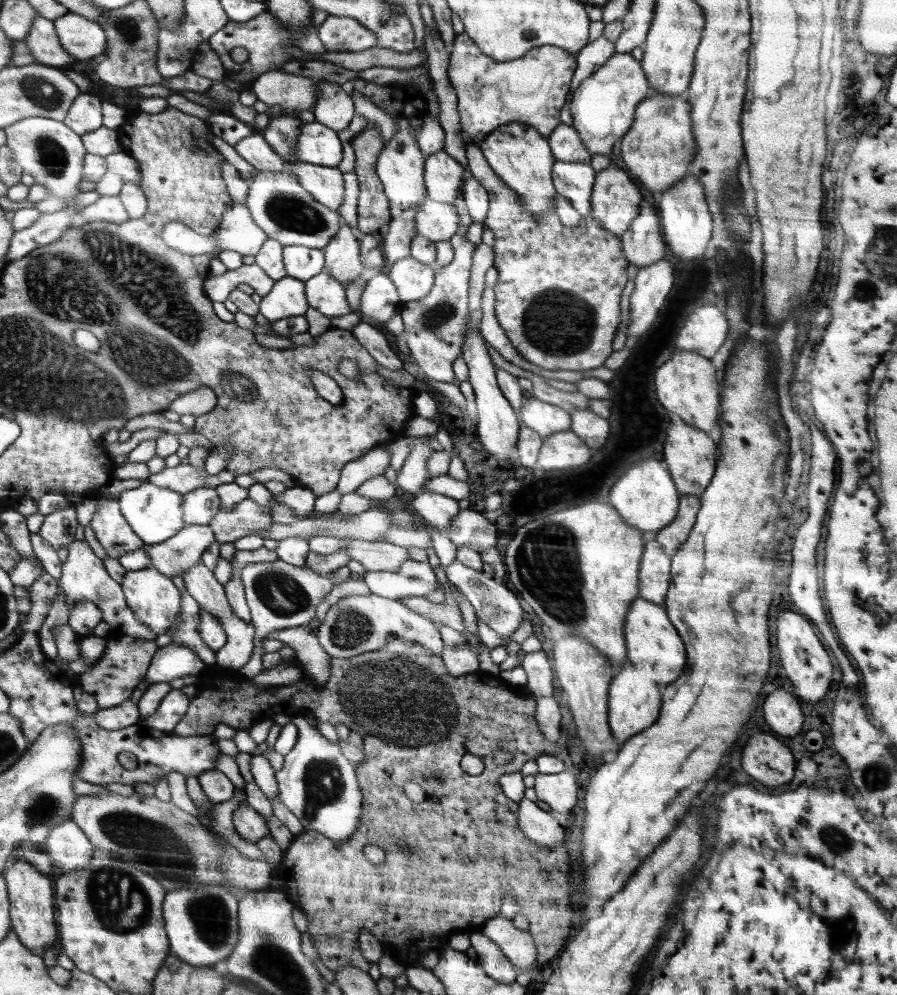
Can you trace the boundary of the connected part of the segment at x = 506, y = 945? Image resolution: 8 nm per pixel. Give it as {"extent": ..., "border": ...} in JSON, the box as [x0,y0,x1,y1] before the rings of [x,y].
{"extent":[480,914,537,975],"border":[[[500,914],[487,920],[480,929],[514,964],[516,975],[533,970],[537,962],[537,948],[530,931],[516,928],[512,919]]]}

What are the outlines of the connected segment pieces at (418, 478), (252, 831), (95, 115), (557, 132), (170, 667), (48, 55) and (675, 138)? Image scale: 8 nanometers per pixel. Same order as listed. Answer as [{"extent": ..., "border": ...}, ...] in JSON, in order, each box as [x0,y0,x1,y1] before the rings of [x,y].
[{"extent":[396,437,434,495],"border":[[[421,437],[411,439],[414,446],[396,475],[396,486],[416,495],[424,492],[423,486],[431,477],[427,469],[427,460],[434,450],[428,447],[426,440],[422,441]]]},{"extent":[233,798,270,844],"border":[[[243,798],[243,802],[233,813],[233,825],[235,831],[252,844],[256,844],[270,833],[266,819],[250,807],[246,798]]]},{"extent":[63,93,103,134],"border":[[[82,93],[70,106],[63,124],[79,134],[97,130],[103,126],[102,103],[95,94]]]},{"extent":[547,123,593,164],"border":[[[561,123],[547,139],[556,161],[591,164],[593,156],[584,146],[582,139],[573,126]]]},{"extent":[145,642,207,686],"border":[[[172,642],[157,649],[145,681],[150,686],[174,678],[200,676],[207,669],[200,659],[190,647]]]},{"extent":[24,14,76,69],"border":[[[41,14],[34,18],[33,28],[24,40],[24,44],[28,46],[29,52],[32,52],[36,63],[69,69],[76,60],[66,52],[66,48],[62,48],[54,21],[48,20]]]},{"extent":[621,92,697,193],"border":[[[651,92],[636,107],[630,130],[623,136],[621,155],[624,164],[651,193],[664,193],[688,174],[697,144],[692,122],[691,104],[686,97]]]}]

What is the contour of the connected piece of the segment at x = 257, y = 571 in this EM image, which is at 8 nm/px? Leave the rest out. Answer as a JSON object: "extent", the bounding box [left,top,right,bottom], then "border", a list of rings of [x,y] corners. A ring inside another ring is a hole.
{"extent":[242,560,335,649],"border":[[[282,560],[276,562],[264,562],[250,564],[242,570],[242,584],[244,586],[245,598],[251,615],[250,623],[255,626],[255,646],[258,649],[265,636],[273,630],[282,630],[290,627],[303,627],[315,617],[316,608],[324,601],[324,597],[331,593],[335,584],[330,580],[332,574],[318,574],[307,567],[298,567],[287,564]]]}

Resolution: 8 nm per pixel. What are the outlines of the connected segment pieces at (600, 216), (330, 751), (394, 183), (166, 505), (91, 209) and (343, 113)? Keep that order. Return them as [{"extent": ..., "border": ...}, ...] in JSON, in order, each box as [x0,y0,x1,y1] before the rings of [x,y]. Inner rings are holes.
[{"extent":[591,162,641,235],"border":[[[614,162],[597,172],[591,196],[592,212],[602,228],[621,235],[639,213],[641,191],[630,176]]]},{"extent":[275,714,362,840],"border":[[[302,714],[292,717],[298,727],[298,738],[293,749],[286,754],[283,767],[275,774],[278,783],[277,800],[296,816],[306,831],[316,831],[332,840],[346,840],[359,825],[362,817],[362,793],[357,783],[355,767],[340,751],[338,742],[324,738]]]},{"extent":[376,118,428,218],"border":[[[400,118],[395,124],[398,127],[398,132],[384,145],[376,163],[377,175],[383,185],[384,194],[391,203],[389,211],[392,218],[399,217],[406,208],[418,205],[424,198],[428,198],[423,179],[425,156],[418,148],[415,131],[407,118]]]},{"extent":[115,480,185,545],"border":[[[146,480],[138,485],[138,488],[125,490],[115,495],[118,500],[121,512],[133,529],[133,532],[145,542],[145,545],[157,544],[168,540],[176,535],[178,530],[185,528],[184,511],[182,510],[183,494],[170,490],[169,488],[160,488],[150,481]]]},{"extent":[71,196,128,227],"border":[[[100,196],[97,202],[83,207],[81,212],[75,214],[71,224],[74,227],[82,227],[84,224],[98,220],[109,220],[116,224],[122,224],[128,219],[127,210],[119,196]]]},{"extent":[312,81,355,132],"border":[[[320,81],[316,85],[316,101],[312,112],[316,122],[324,124],[327,128],[336,132],[346,129],[355,116],[355,104],[351,96],[342,90],[342,85],[328,81]]]}]

